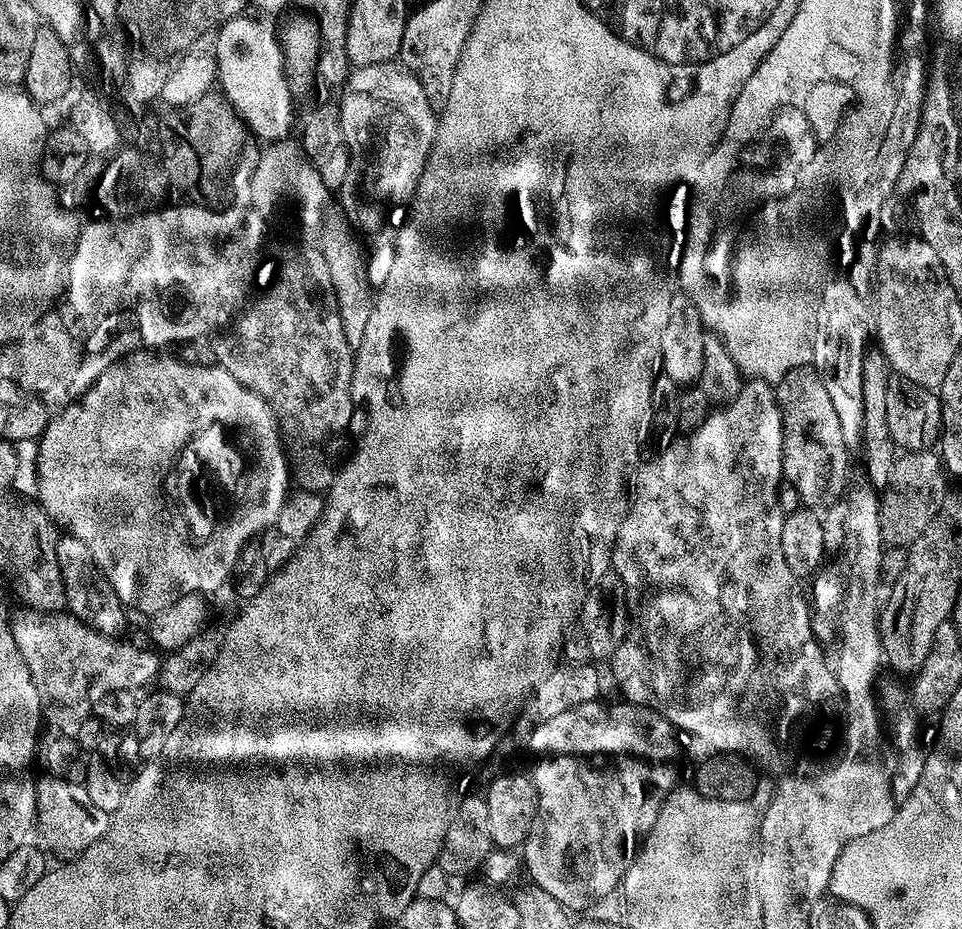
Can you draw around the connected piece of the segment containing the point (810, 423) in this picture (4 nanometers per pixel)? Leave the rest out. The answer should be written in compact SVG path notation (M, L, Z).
M812 366L795 368L785 374L775 385L776 405L780 408L782 420L782 476L797 490L801 505L813 510L823 510L832 504L841 503L848 480L848 452L850 445L843 440L841 423L837 411L830 402L829 392L822 384L822 378Z

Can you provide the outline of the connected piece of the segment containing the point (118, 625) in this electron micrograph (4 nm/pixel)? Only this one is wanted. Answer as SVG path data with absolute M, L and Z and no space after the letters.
M67 534L61 535L56 542L56 553L67 611L78 617L86 626L101 632L103 636L123 637L123 632L128 628L129 609L118 598L118 594L114 594L114 586L110 586L104 572L94 562L86 542Z

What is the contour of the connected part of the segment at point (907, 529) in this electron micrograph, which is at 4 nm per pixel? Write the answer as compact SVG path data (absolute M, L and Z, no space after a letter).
M904 452L892 463L888 485L879 493L881 538L885 545L907 549L926 530L930 518L946 495L946 469L937 453Z

